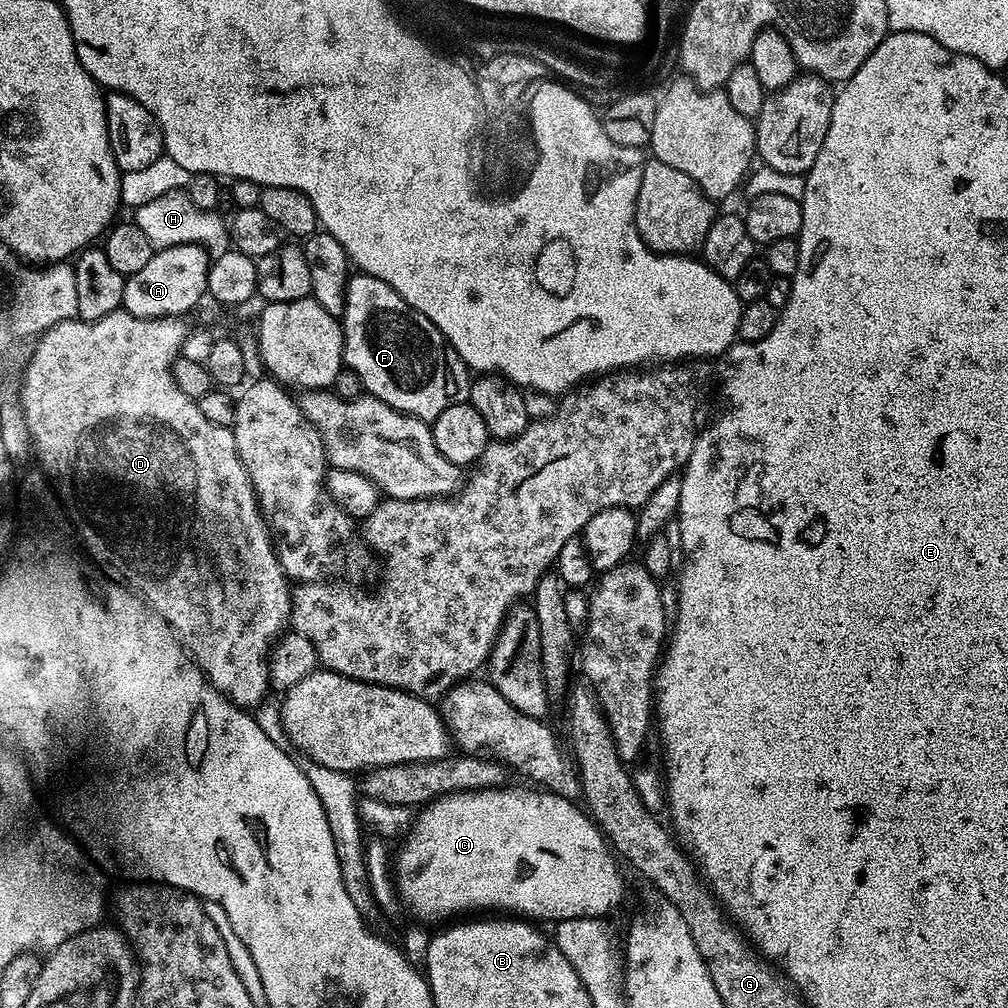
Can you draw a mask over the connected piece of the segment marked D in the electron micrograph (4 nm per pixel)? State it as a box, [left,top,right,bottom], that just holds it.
[22,310,293,710]

